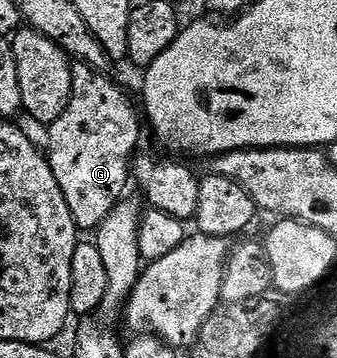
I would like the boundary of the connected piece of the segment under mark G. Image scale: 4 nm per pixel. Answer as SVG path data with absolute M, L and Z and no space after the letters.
M74 61L71 100L63 116L47 126L47 157L51 172L55 172L55 180L59 180L59 188L63 188L67 208L71 208L71 216L81 232L97 231L103 220L118 209L120 202L117 201L131 186L131 163L138 153L137 141L141 138L142 119L138 107L136 110L129 103L128 96L109 76L85 62Z

